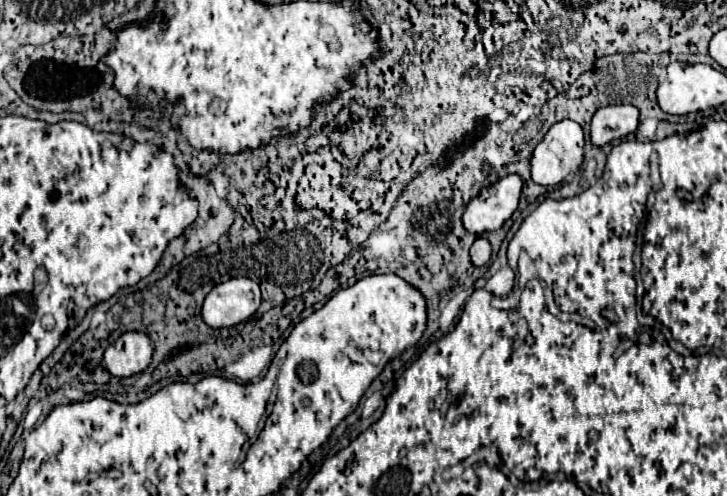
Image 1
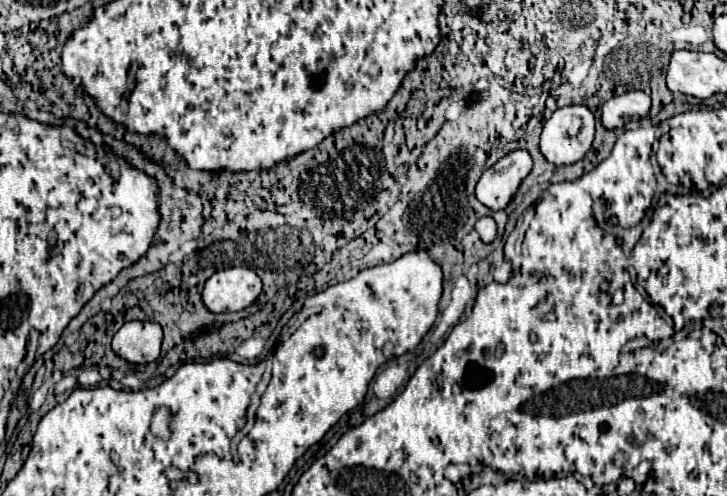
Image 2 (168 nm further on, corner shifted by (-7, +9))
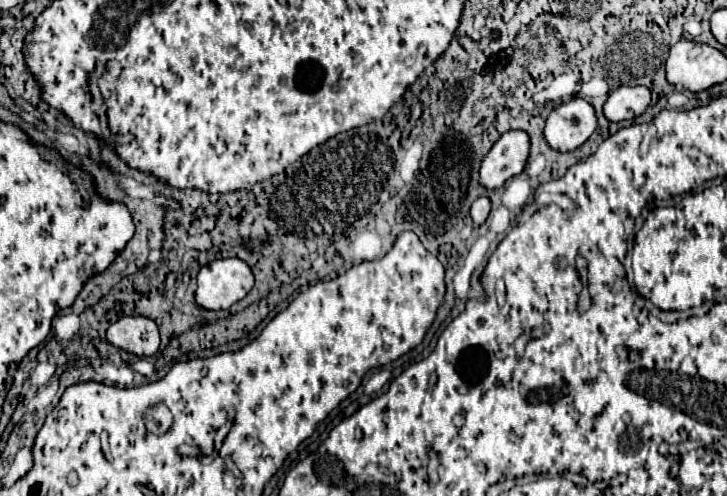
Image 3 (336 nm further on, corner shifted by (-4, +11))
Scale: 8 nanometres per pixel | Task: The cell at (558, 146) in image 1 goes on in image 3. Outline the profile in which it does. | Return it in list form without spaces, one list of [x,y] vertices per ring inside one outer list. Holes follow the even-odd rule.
[[[573,98],[555,108],[545,124],[545,140],[551,148],[569,152],[579,148],[597,128],[593,106],[583,98]]]

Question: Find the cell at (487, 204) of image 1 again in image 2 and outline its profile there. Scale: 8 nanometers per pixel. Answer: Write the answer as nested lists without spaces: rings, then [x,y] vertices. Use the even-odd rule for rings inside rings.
[[[514,150],[492,168],[488,168],[476,184],[476,198],[486,208],[498,212],[504,210],[514,194],[518,192],[522,180],[532,170],[532,158],[526,150]]]

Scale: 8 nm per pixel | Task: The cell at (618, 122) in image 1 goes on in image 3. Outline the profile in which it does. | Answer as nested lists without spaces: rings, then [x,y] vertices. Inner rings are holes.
[[[619,86],[613,90],[603,106],[603,112],[607,120],[621,122],[621,120],[633,120],[641,116],[649,106],[649,88],[645,86]]]

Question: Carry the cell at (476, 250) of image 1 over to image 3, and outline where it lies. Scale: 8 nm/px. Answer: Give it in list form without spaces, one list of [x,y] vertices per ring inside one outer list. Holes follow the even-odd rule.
[[[485,196],[477,198],[477,200],[471,204],[471,218],[473,218],[475,226],[481,226],[481,224],[487,220],[489,210],[491,210],[491,202],[489,202],[489,198],[485,198]]]

